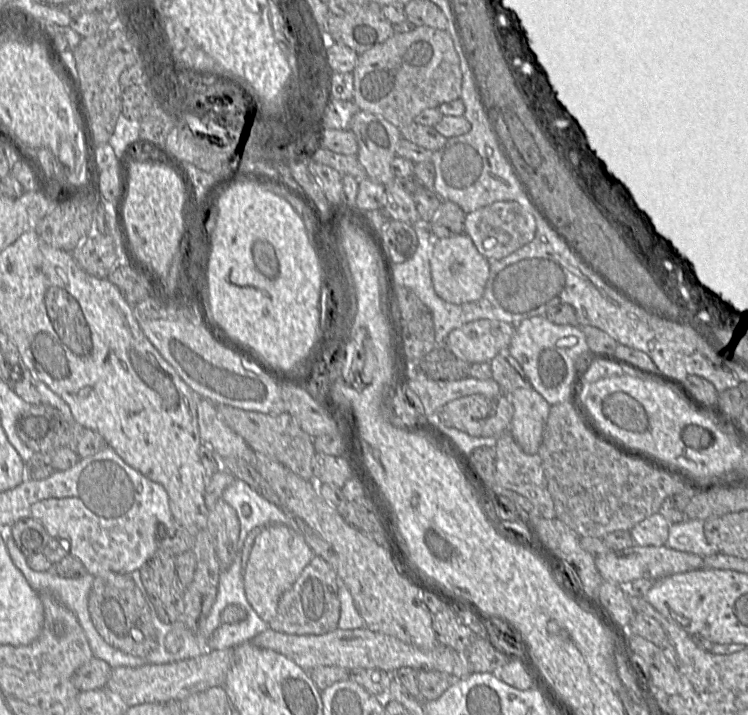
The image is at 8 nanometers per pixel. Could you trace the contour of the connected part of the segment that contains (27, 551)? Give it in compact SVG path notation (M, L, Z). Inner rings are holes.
M32 518L18 520L7 534L26 557L42 553L51 539L44 526Z

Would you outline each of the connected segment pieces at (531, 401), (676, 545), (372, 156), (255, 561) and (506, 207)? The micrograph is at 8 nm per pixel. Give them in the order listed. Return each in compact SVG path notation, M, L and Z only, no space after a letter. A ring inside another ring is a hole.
M532 386L509 395L514 412L508 430L525 453L536 454L551 405Z
M684 520L681 523L671 524L666 546L701 557L719 554L718 548L707 542L704 524L705 520Z
M358 110L351 118L351 131L354 133L358 143L356 156L366 171L366 177L381 185L386 185L396 180L391 164L397 156L398 142L402 139L400 129L380 115Z
M269 524L255 538L244 574L245 596L265 623L275 617L278 601L298 579L315 554L303 535L285 524Z
M497 201L465 215L464 233L473 241L481 255L489 260L504 258L534 238L536 222L534 217L518 202Z

